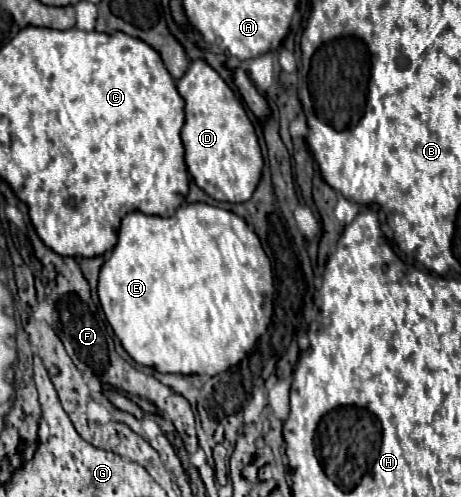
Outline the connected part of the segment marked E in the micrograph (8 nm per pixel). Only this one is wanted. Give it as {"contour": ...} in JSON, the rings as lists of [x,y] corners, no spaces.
{"contour":[[[185,203],[175,211],[171,217],[159,217],[159,215],[145,215],[145,213],[129,213],[123,217],[121,227],[119,227],[119,241],[113,247],[109,259],[101,267],[99,275],[99,303],[101,309],[113,327],[115,335],[119,337],[123,349],[139,363],[153,367],[159,373],[179,373],[179,375],[209,375],[213,377],[215,373],[221,373],[223,369],[229,369],[231,365],[237,365],[241,359],[249,355],[257,345],[257,339],[265,335],[267,327],[272,322],[274,311],[273,297],[273,271],[259,237],[255,239],[255,233],[247,227],[247,223],[237,217],[231,211],[225,211],[221,207],[213,207],[207,203]]]}

